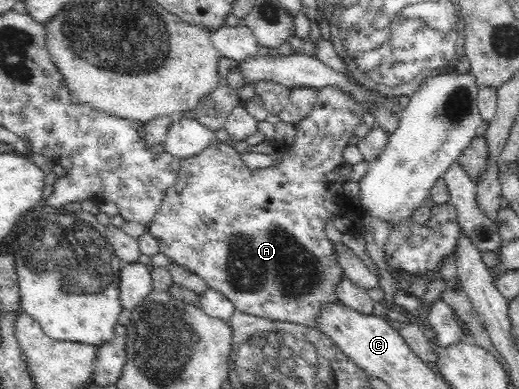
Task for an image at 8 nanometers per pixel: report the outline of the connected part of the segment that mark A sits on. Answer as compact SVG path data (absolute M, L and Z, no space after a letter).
M325 86L316 90L316 100L313 109L301 121L295 124L295 139L289 146L281 147L278 151L281 159L265 169L249 170L239 163L238 153L234 147L227 145L225 142L217 142L214 140L204 151L201 151L195 157L183 159L180 161L180 171L178 173L177 182L174 187L169 188L166 197L157 214L155 220L147 225L147 231L151 232L157 241L161 252L163 252L171 263L184 268L185 270L195 273L203 279L208 289L221 292L234 305L236 311L241 311L247 315L255 315L261 318L271 319L273 321L285 321L289 323L299 323L305 327L317 330L317 315L321 315L321 307L325 307L327 303L337 301L337 287L344 279L344 270L337 259L337 252L333 242L327 238L325 234L325 225L335 224L336 221L343 217L350 217L351 211L343 211L341 208L341 197L334 193L330 187L331 182L329 175L339 170L345 163L343 151L349 146L349 139L354 137L354 130L357 124L361 123L363 115L367 113L365 106L351 94L339 89L335 86Z

